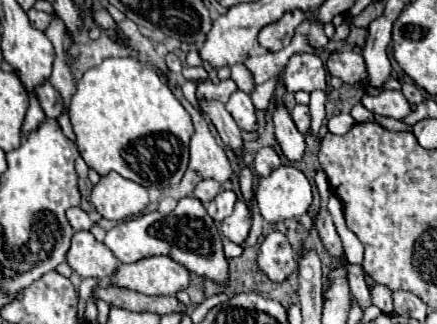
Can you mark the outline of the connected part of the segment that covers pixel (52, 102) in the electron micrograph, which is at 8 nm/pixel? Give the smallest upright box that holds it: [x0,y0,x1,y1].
[37,81,65,119]

